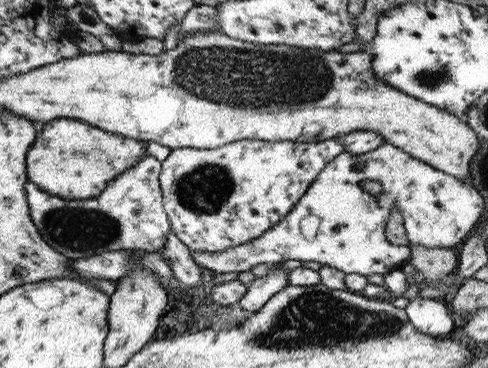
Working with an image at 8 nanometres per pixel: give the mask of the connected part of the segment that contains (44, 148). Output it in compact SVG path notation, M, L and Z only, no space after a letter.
M66 118L40 125L25 155L25 174L40 191L65 200L88 199L101 193L107 181L125 172L146 154L146 142L102 131Z

